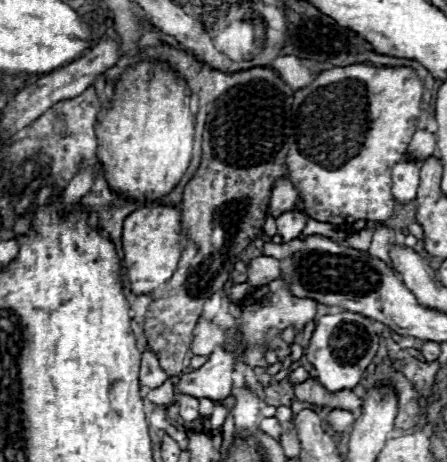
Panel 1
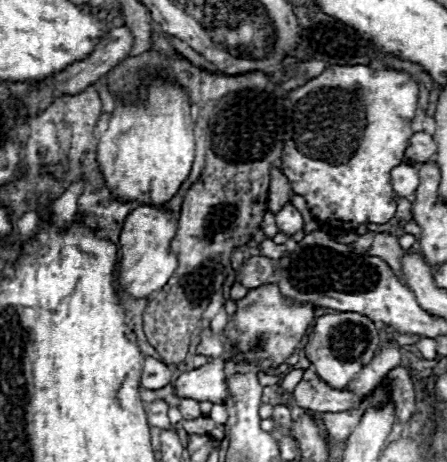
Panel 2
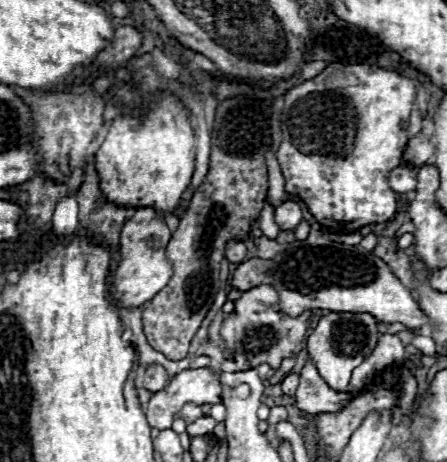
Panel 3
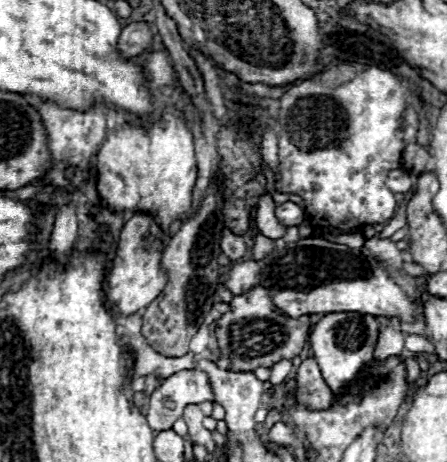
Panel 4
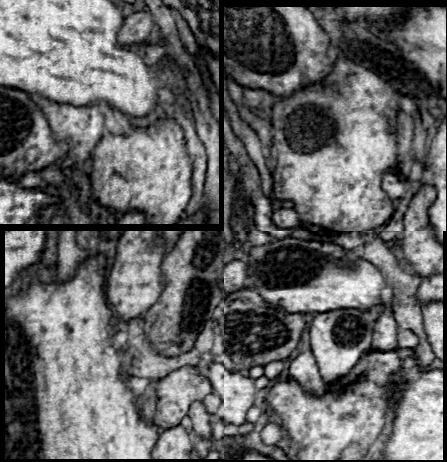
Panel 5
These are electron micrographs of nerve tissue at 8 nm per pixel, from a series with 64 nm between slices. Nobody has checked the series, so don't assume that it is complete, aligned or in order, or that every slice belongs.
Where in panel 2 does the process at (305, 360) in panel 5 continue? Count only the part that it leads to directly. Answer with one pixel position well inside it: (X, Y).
(311, 394)

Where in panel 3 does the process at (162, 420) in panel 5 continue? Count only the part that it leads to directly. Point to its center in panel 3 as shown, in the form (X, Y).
(195, 385)

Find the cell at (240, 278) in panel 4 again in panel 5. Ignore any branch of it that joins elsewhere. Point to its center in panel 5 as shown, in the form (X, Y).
(232, 277)

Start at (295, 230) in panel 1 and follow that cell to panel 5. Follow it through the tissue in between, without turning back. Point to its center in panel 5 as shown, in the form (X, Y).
(286, 218)

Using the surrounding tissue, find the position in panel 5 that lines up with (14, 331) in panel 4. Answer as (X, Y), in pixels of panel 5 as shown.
(19, 327)

